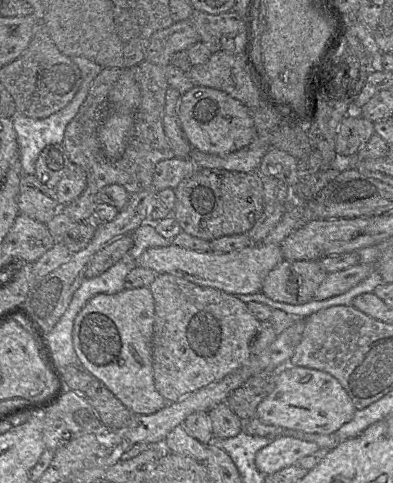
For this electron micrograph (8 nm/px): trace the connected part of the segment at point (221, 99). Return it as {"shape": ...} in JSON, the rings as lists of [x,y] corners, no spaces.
{"shape":[[[194,86],[181,96],[179,121],[192,149],[226,155],[247,146],[257,136],[251,109],[226,92]]]}

